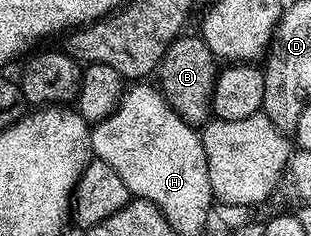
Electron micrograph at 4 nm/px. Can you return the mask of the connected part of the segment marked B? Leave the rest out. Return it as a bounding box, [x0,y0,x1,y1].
[158,34,218,125]

